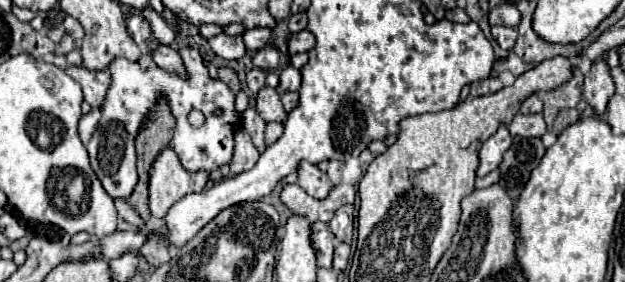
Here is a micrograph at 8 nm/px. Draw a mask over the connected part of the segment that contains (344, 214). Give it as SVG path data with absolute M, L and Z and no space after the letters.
M342 206L340 210L334 212L332 220L330 220L330 230L334 232L336 238L340 238L342 242L352 242L352 220L354 220L354 206Z

